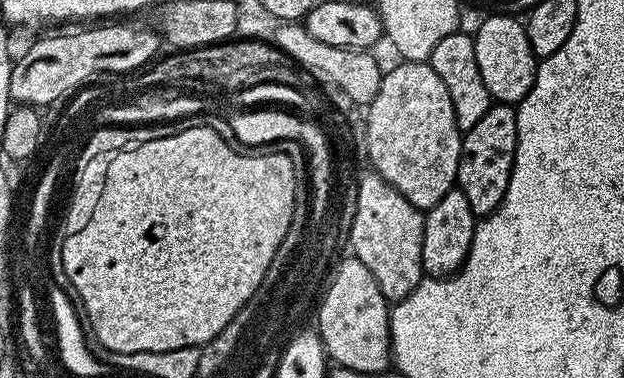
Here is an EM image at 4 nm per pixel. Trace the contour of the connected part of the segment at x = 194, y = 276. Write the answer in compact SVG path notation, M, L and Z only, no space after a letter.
M202 127L187 129L182 136L157 138L151 144L143 144L136 153L132 150L115 152L108 169L106 193L99 200L97 218L91 219L91 225L83 228L83 233L71 237L67 241L66 252L61 252L65 271L73 286L77 286L81 302L85 302L86 323L91 324L102 347L121 354L199 348L217 338L233 316L254 301L255 292L260 291L269 264L277 254L279 241L286 236L288 219L293 214L297 177L293 162L289 162L285 154L273 154L266 160L244 160L231 146L216 136L212 128Z

